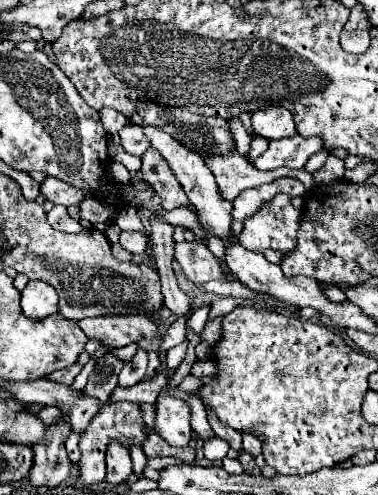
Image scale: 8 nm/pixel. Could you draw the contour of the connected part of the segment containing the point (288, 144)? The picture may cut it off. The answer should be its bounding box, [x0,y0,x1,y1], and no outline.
[252,134,324,170]

